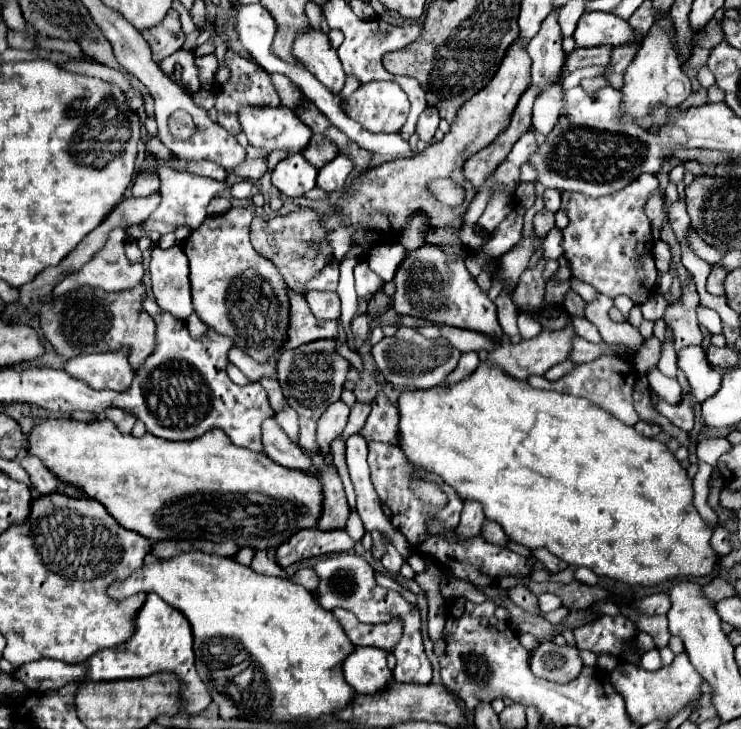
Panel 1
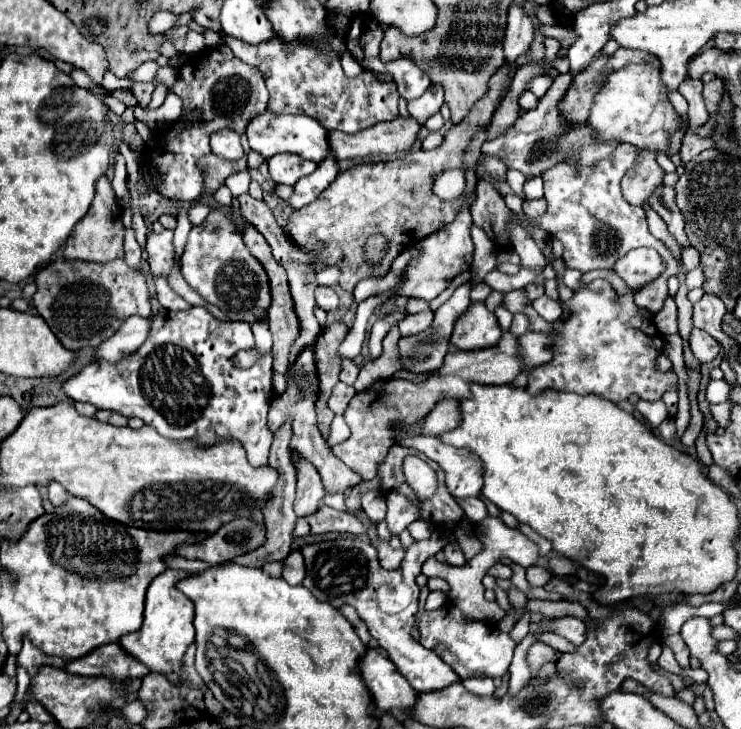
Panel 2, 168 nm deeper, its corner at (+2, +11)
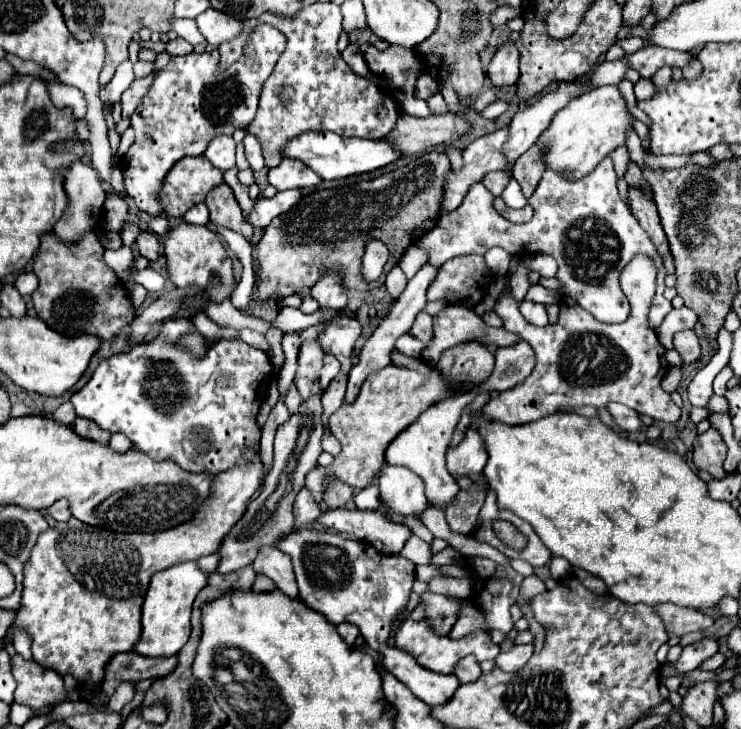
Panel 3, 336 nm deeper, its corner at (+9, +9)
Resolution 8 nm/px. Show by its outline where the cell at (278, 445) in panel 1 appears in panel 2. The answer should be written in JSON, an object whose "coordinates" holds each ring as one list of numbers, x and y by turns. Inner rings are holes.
{"coordinates":[[291,450,293,456,293,466,297,472,297,498,295,498,295,514,297,516,309,516,313,514,323,496,325,496,325,488,321,482,321,476,317,472,317,468,297,450]]}

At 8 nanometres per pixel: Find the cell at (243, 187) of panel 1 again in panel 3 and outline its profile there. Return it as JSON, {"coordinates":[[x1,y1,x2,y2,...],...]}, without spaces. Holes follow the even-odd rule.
{"coordinates":[[200,202,200,204,192,206,182,218,184,218,186,222,192,222,192,224,206,224,206,222,208,222,208,210,206,210,206,204]]}

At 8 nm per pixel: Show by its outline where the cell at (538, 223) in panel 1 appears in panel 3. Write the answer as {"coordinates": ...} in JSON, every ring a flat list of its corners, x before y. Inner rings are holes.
{"coordinates":[[494,198,494,208,498,210,500,216,504,216,506,220,510,220,514,224,524,224,524,222,530,222,530,218,532,218,532,206,530,204,526,204,520,210,512,210,512,208,504,206,502,198]]}

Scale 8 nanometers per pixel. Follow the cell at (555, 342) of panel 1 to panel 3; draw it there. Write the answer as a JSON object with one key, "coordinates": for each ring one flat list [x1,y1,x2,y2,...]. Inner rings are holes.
{"coordinates":[[388,364,386,368,370,374,358,398,350,406,340,406,330,416,330,428,336,440,342,444,342,452,334,458,332,466,326,468,314,468,306,476,306,488,312,492,312,496,320,502,324,488,326,488,326,476,336,478,348,486,354,488,366,488,372,484,378,470,384,466,384,450,386,446,406,428,410,426,426,406,450,398,448,394,442,394,442,376,438,370,432,370,430,374,420,374,414,370,398,368,394,364]]}

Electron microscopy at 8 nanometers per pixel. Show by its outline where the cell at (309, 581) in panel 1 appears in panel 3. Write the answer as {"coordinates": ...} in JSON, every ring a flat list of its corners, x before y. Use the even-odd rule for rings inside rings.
{"coordinates":[[274,546,260,548,256,560,252,562,256,574,264,574,276,582,276,586,290,598,298,596,298,586,294,582,294,570,288,554,282,554]]}

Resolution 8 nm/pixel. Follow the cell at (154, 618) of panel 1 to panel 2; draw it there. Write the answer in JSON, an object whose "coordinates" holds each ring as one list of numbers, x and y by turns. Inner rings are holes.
{"coordinates":[[165,570,163,574,159,574,147,588,143,626,133,634,121,636,121,640,117,642,129,656,145,664,151,672,167,676,167,680,173,684,181,682,183,656,195,640,193,602,189,602,187,596,175,588,175,582,185,576,187,572,183,570]]}

